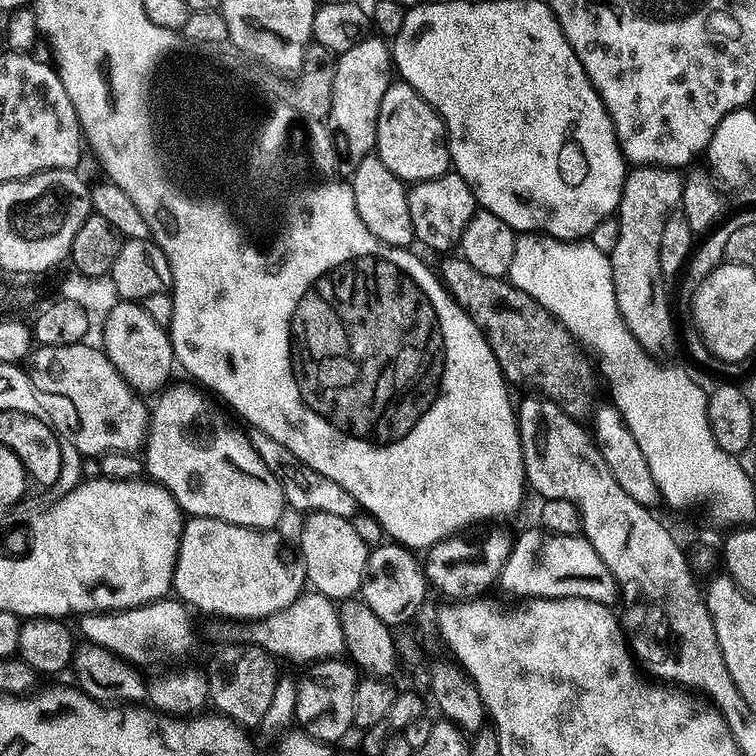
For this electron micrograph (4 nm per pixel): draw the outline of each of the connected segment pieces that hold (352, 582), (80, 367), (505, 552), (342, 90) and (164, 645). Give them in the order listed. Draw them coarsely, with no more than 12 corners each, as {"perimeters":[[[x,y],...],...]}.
{"perimeters":[[[307,513],[300,558],[307,583],[353,597],[369,547],[349,517]],[[33,347],[32,391],[82,455],[135,453],[150,415],[104,353]],[[492,528],[472,549],[448,536],[427,549],[424,577],[444,598],[483,597],[510,558]],[[379,35],[339,53],[326,117],[352,162],[373,155],[393,80]],[[179,599],[79,617],[83,639],[135,666],[180,656]]]}

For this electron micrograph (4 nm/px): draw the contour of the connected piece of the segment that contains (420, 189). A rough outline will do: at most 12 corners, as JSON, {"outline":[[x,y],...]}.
{"outline":[[455,170],[415,181],[415,239],[439,254],[459,245],[478,209]]}

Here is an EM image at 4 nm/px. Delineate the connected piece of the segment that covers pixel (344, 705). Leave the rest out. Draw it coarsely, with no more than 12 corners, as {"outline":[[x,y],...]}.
{"outline":[[315,661],[298,680],[295,723],[340,742],[353,727],[357,669]]}

